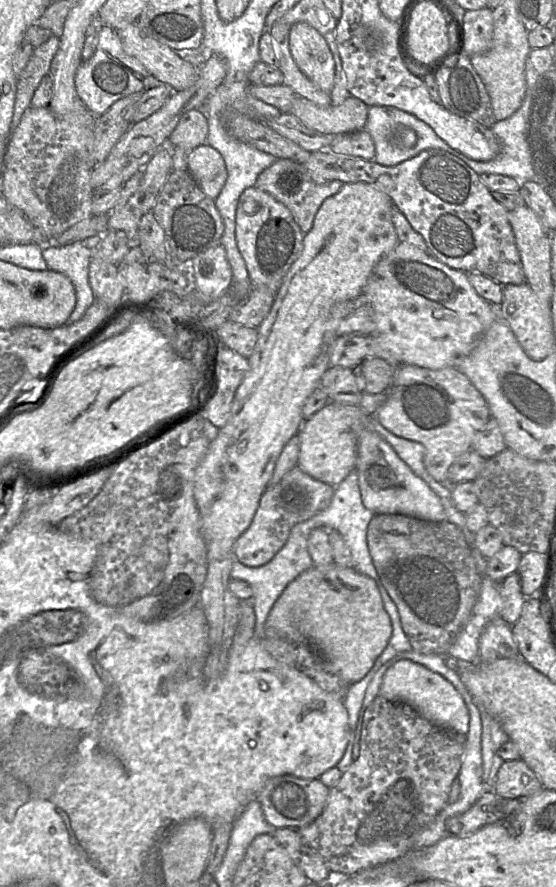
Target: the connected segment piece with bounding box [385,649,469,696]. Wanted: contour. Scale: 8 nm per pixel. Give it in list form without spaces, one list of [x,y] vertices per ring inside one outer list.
[[[411,649],[410,651],[396,653],[385,664],[391,663],[392,666],[398,661],[412,661],[422,665],[449,681],[460,696],[461,694],[469,694],[460,680],[459,674],[453,665],[450,664],[451,659],[446,659],[445,655],[419,653]]]

